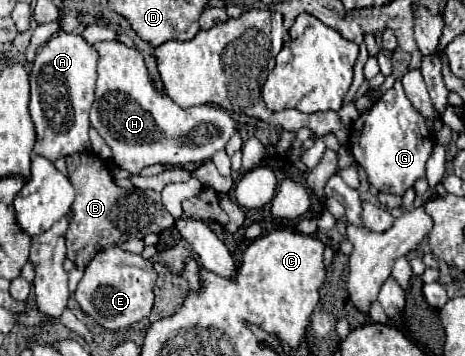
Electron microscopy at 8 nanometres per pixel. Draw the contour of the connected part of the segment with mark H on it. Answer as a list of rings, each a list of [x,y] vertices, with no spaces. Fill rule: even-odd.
[[[103,41],[95,43],[93,47],[99,53],[99,79],[95,103],[91,107],[91,127],[111,147],[113,163],[135,175],[143,167],[155,163],[203,163],[209,161],[215,151],[225,149],[229,137],[239,127],[231,113],[215,105],[181,109],[171,101],[169,95],[151,85],[147,65],[137,49],[131,49],[121,41]]]

